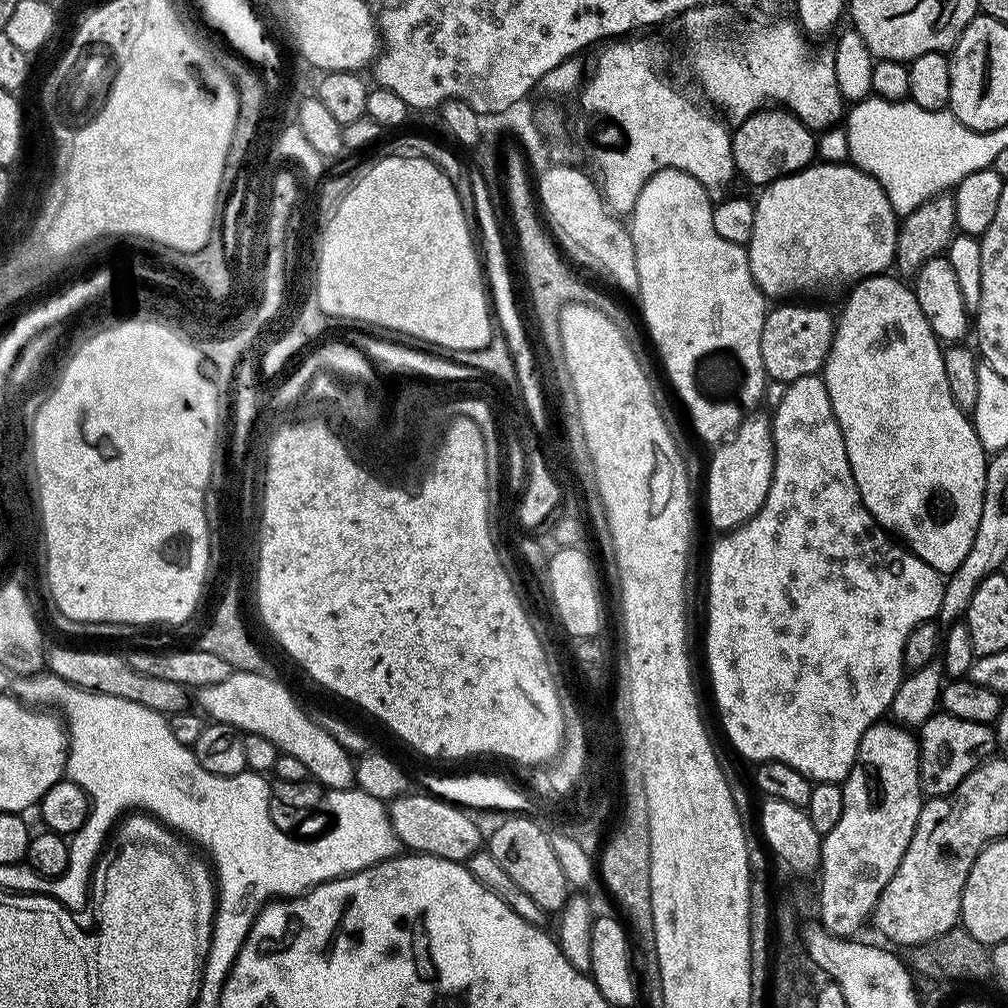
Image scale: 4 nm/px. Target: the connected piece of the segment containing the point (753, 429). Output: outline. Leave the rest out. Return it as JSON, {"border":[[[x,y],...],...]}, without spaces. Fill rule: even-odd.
{"border":[[[749,414],[745,416],[734,435],[715,449],[712,461],[706,464],[708,480],[708,520],[721,533],[727,534],[741,524],[747,524],[758,514],[766,502],[770,482],[774,474],[776,451],[772,441],[772,425],[769,417]]]}

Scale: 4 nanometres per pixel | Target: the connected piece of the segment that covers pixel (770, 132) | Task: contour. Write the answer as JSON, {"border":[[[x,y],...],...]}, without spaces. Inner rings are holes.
{"border":[[[765,106],[739,121],[731,129],[732,153],[737,173],[752,184],[767,186],[778,178],[789,176],[807,168],[817,159],[817,133],[808,128],[787,108]]]}

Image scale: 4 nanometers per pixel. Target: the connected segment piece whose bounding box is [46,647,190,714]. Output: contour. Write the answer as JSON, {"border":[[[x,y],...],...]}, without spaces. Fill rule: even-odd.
{"border":[[[49,647],[46,652],[46,668],[51,675],[70,682],[75,688],[110,694],[114,698],[126,698],[126,702],[138,702],[138,706],[146,706],[161,714],[186,712],[190,708],[189,689],[178,682],[170,682],[170,678],[154,678],[150,674],[134,670],[124,654],[119,656],[116,652],[83,652],[80,648]]]}

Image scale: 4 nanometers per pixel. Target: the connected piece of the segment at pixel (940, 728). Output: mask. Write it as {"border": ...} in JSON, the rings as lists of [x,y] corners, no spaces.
{"border":[[[937,714],[920,725],[920,790],[925,797],[945,796],[960,785],[979,764],[997,751],[995,731],[987,724],[966,722],[947,714]]]}

